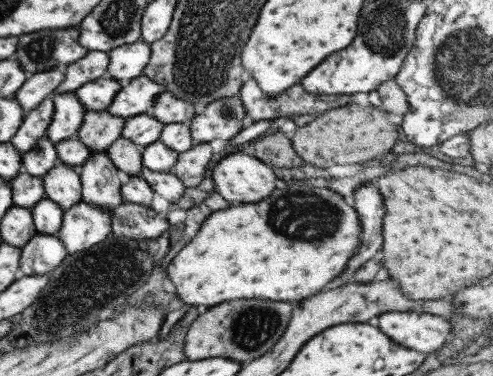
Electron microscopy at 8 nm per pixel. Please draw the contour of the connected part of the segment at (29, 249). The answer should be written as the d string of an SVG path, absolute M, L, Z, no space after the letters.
M34 235L20 247L18 271L23 276L42 276L56 268L66 256L64 246L56 235Z

